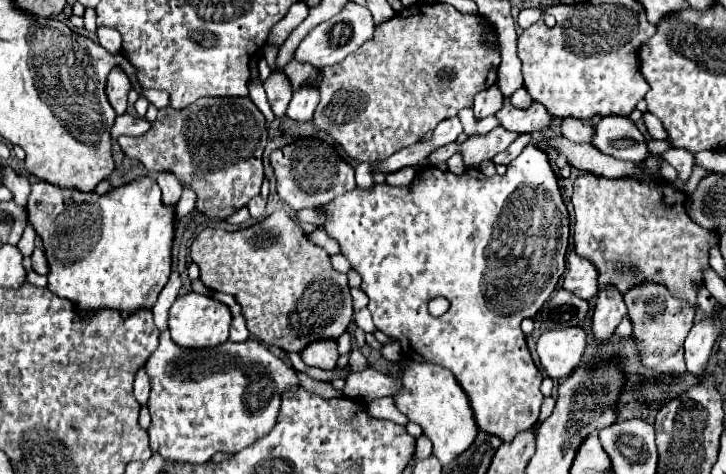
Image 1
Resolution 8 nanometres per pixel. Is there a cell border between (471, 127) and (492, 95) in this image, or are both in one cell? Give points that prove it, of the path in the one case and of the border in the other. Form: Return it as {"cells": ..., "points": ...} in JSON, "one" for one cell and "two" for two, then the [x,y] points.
{"cells":"two","points":[[473,108],[477,120],[485,119],[489,116],[495,116]]}

